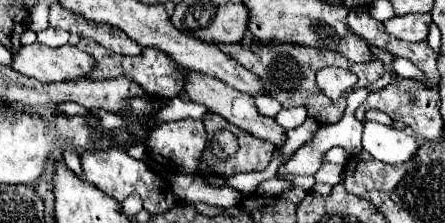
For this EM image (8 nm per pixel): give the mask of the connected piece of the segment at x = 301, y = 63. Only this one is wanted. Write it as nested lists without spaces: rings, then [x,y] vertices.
[[[242,41],[242,43],[230,43],[230,45],[218,45],[220,51],[224,51],[226,55],[234,57],[240,65],[244,65],[248,71],[254,71],[262,83],[264,89],[270,97],[278,99],[278,103],[284,109],[290,107],[306,107],[308,117],[320,121],[320,125],[332,125],[338,123],[340,117],[344,115],[346,109],[346,99],[338,99],[338,101],[330,101],[326,95],[320,93],[320,89],[316,87],[316,71],[322,67],[340,67],[346,71],[352,71],[354,75],[358,75],[358,85],[356,87],[368,87],[374,81],[378,81],[378,77],[382,77],[384,73],[384,65],[374,59],[370,63],[352,63],[346,57],[342,57],[340,53],[334,51],[326,51],[326,49],[316,49],[316,47],[302,47],[302,45],[284,45],[284,43],[254,43],[254,41]]]

